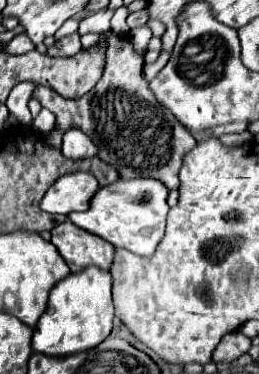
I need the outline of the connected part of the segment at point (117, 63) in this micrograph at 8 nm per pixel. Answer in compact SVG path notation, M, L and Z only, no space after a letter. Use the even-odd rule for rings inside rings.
M107 32L103 38L109 40L105 72L95 84L95 88L89 90L83 98L69 100L45 86L39 86L33 92L33 98L37 98L43 104L43 108L51 110L57 118L57 130L49 132L45 140L57 148L61 146L63 134L75 126L99 146L99 158L115 166L121 178L157 178L169 190L177 190L177 174L183 164L183 156L191 152L197 146L197 142L189 134L189 130L185 130L173 118L173 114L169 114L169 110L159 106L159 102L149 92L147 82L141 76L143 58L133 52L131 40L115 36L113 32Z

